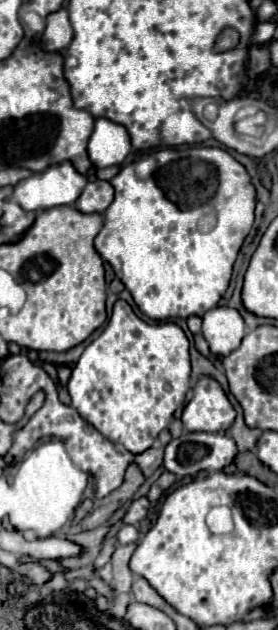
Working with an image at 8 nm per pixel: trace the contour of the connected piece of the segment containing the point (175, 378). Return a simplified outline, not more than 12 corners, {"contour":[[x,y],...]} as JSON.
{"contour":[[125,300],[85,348],[71,406],[131,454],[189,388],[185,332]]}

